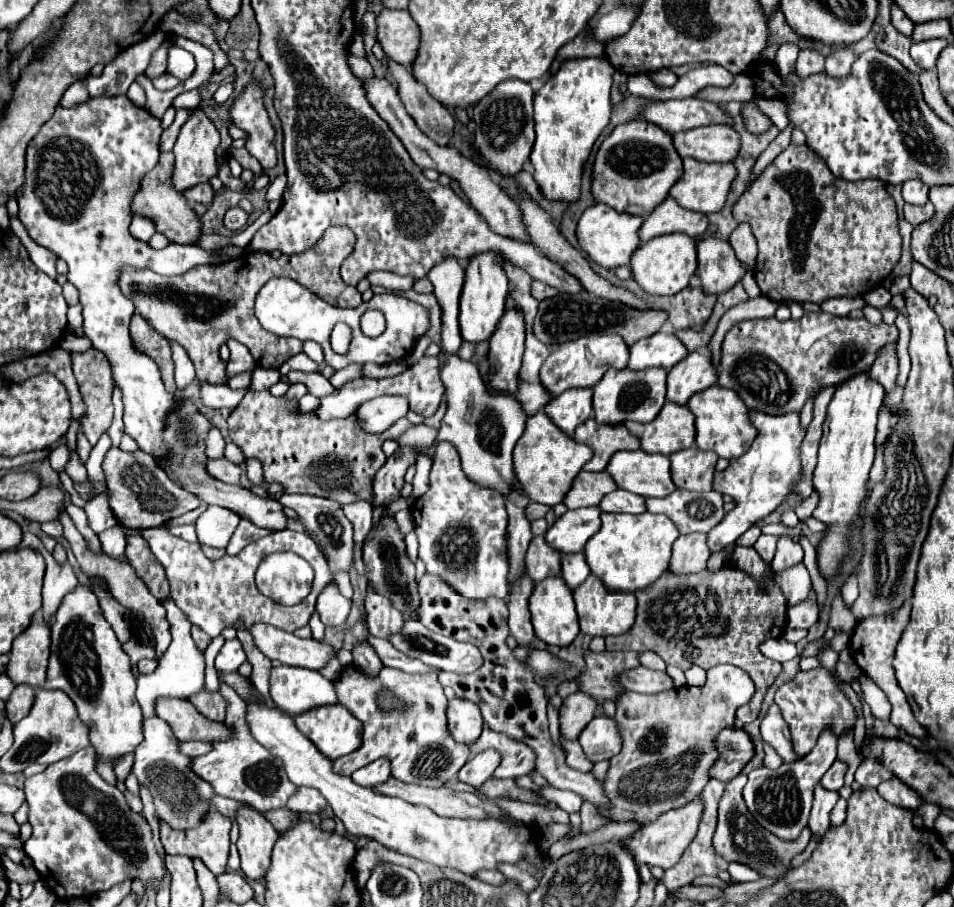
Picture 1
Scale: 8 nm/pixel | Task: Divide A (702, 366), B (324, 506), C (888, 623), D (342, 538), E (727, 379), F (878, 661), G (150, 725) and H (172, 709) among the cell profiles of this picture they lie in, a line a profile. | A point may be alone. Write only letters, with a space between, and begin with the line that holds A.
A
B D
C F
E
G
H

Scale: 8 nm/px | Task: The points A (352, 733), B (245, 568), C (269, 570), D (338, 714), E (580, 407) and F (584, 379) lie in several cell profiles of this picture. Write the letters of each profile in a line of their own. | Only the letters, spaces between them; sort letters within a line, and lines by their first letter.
A D
B
C
E
F

